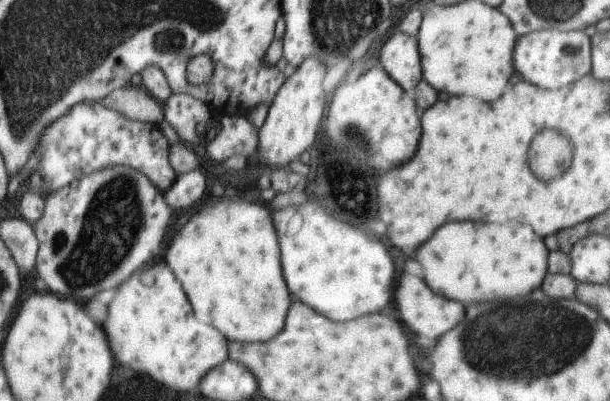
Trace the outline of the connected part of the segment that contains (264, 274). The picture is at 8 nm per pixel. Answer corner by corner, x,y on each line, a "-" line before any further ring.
204,201
201,203
202,209
200,213
196,215
194,213
178,231
172,237
170,241
170,249
168,249
168,265
172,265
174,273
178,277
182,277
184,281
184,290
186,295
190,297
190,303
192,303
192,309
194,309
194,315
196,319
200,321
206,321
210,325
216,325
216,329
220,329
230,341
258,341
258,343
264,343
264,341
270,341
274,339
286,325
286,319
288,319
288,313
291,313
290,307
292,307
292,293
286,285
286,279
284,279
284,271
282,271
282,265
280,265
280,245
278,245
278,237
276,237
276,231
274,231
274,219
272,219
273,210
270,211
268,207
260,205
260,202
251,201
220,201
220,203
214,203
214,205
208,205
204,209

